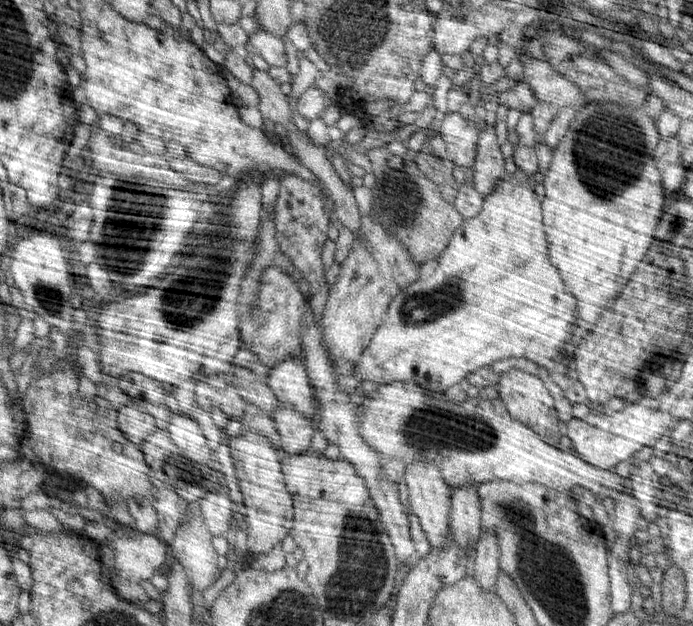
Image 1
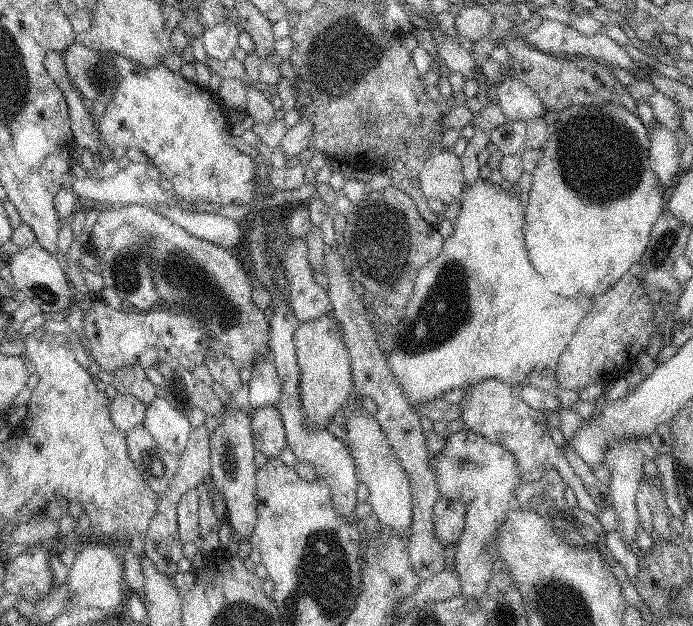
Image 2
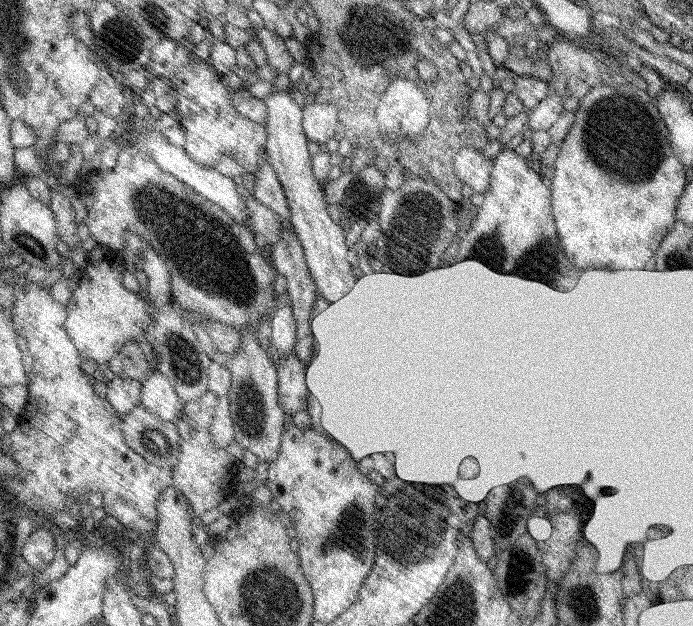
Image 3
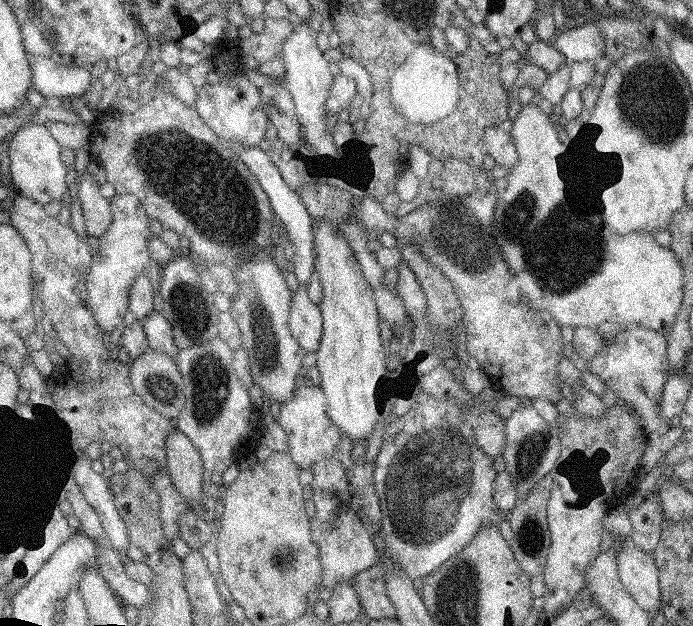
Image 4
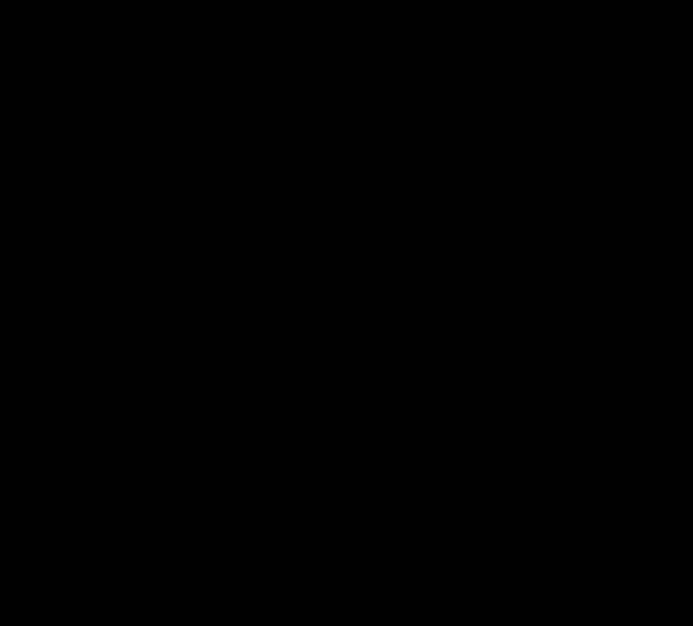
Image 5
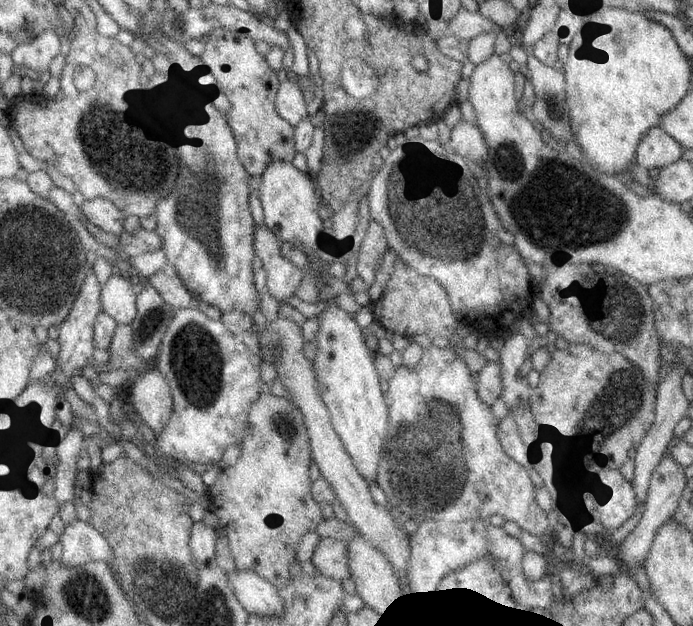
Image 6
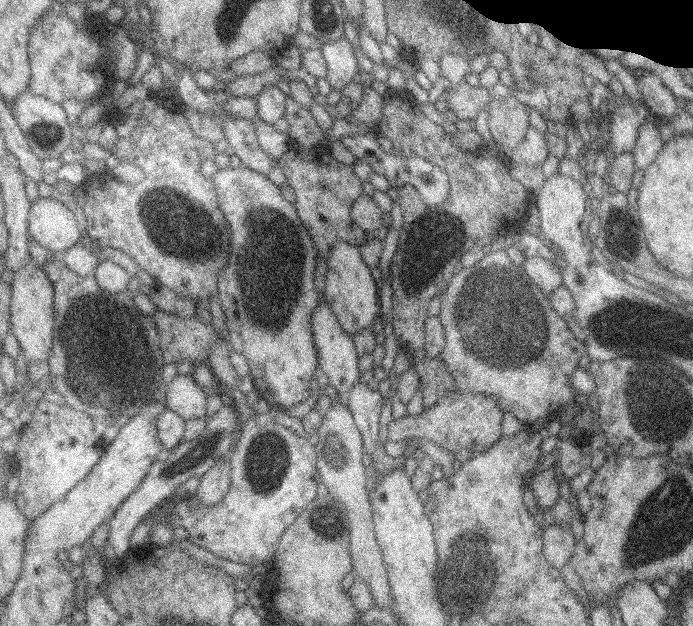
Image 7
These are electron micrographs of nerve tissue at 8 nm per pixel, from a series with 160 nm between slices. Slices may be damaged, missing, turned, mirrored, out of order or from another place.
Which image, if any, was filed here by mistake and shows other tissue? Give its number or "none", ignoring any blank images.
none

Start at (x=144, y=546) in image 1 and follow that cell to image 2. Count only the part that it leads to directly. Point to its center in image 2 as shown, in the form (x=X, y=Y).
(x=95, y=580)

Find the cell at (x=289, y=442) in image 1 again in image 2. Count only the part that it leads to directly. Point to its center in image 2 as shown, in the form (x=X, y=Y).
(x=270, y=434)

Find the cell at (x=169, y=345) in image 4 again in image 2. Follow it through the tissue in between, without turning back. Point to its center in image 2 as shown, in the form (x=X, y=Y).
(x=168, y=427)

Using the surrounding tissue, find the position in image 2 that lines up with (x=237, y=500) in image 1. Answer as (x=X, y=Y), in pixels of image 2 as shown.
(x=208, y=507)

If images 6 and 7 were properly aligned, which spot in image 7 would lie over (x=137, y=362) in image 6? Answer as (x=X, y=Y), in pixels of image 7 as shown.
(x=199, y=462)

